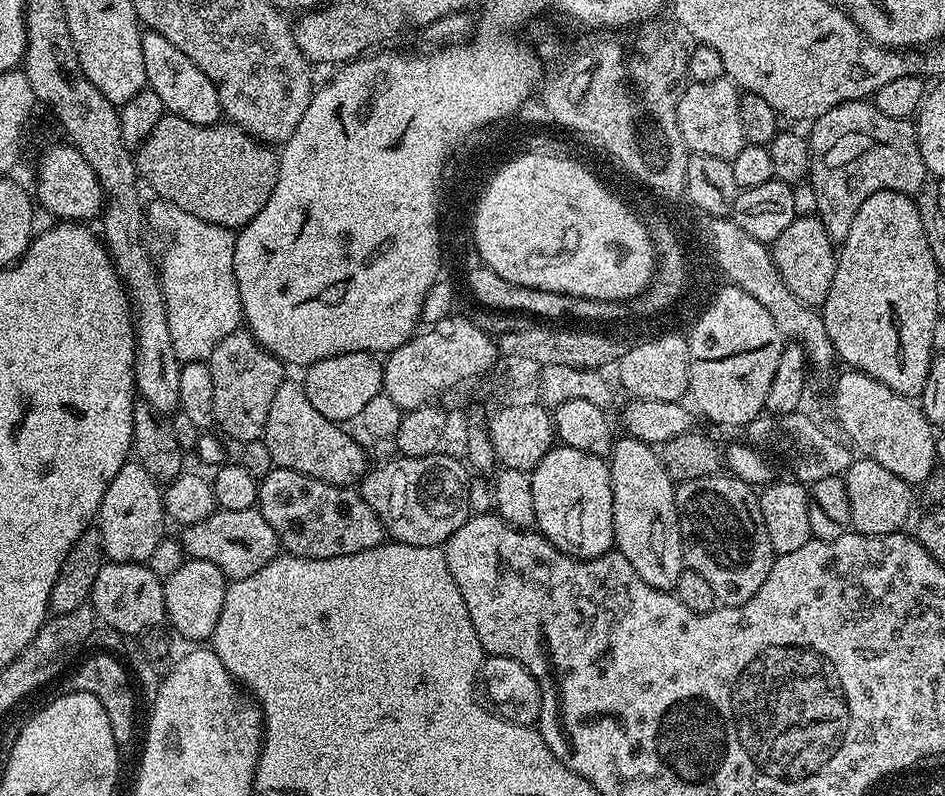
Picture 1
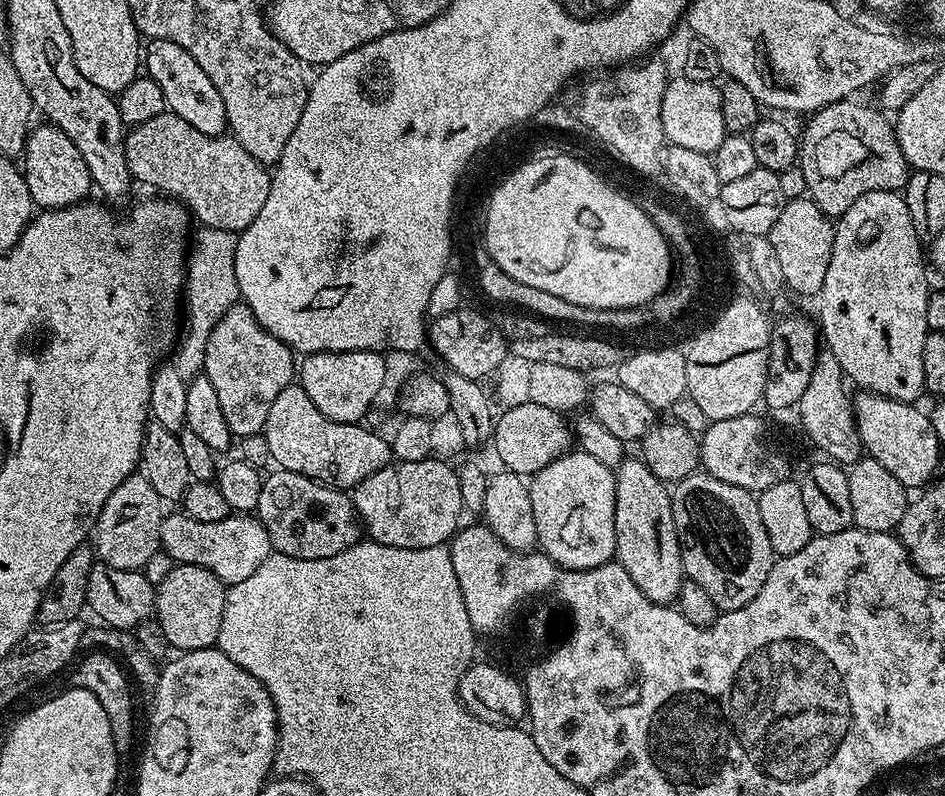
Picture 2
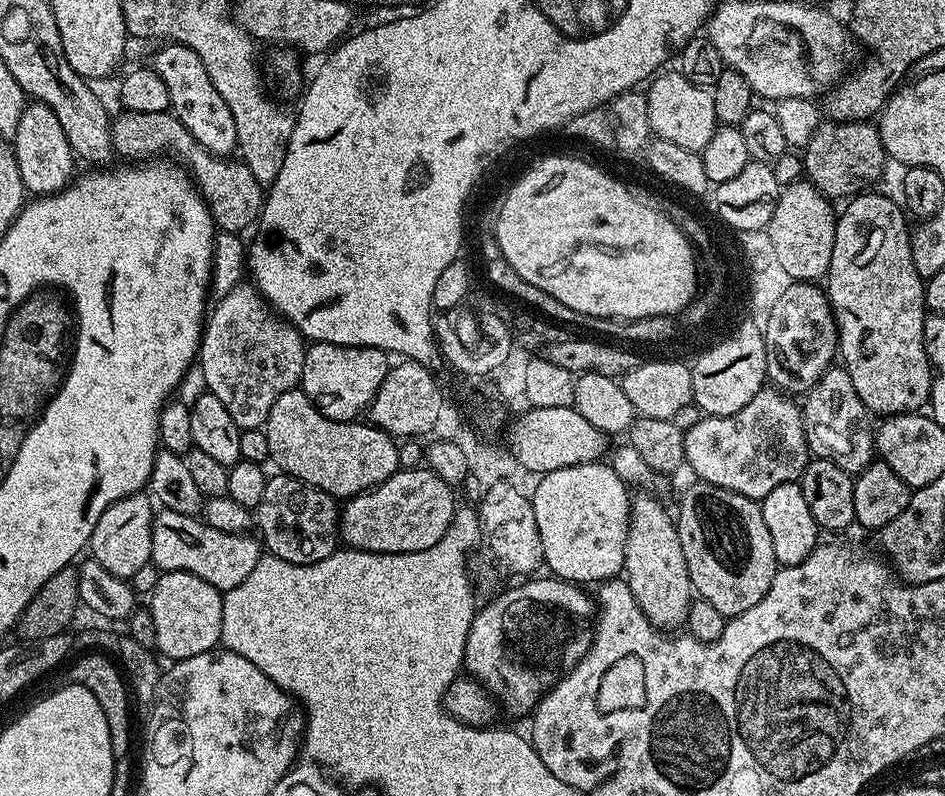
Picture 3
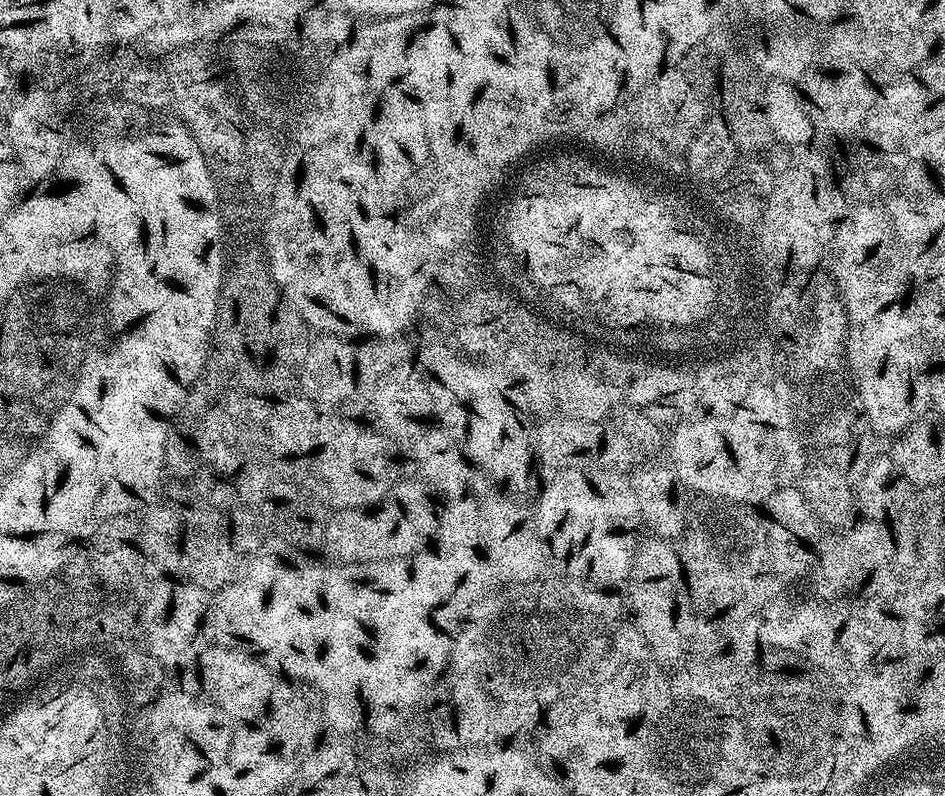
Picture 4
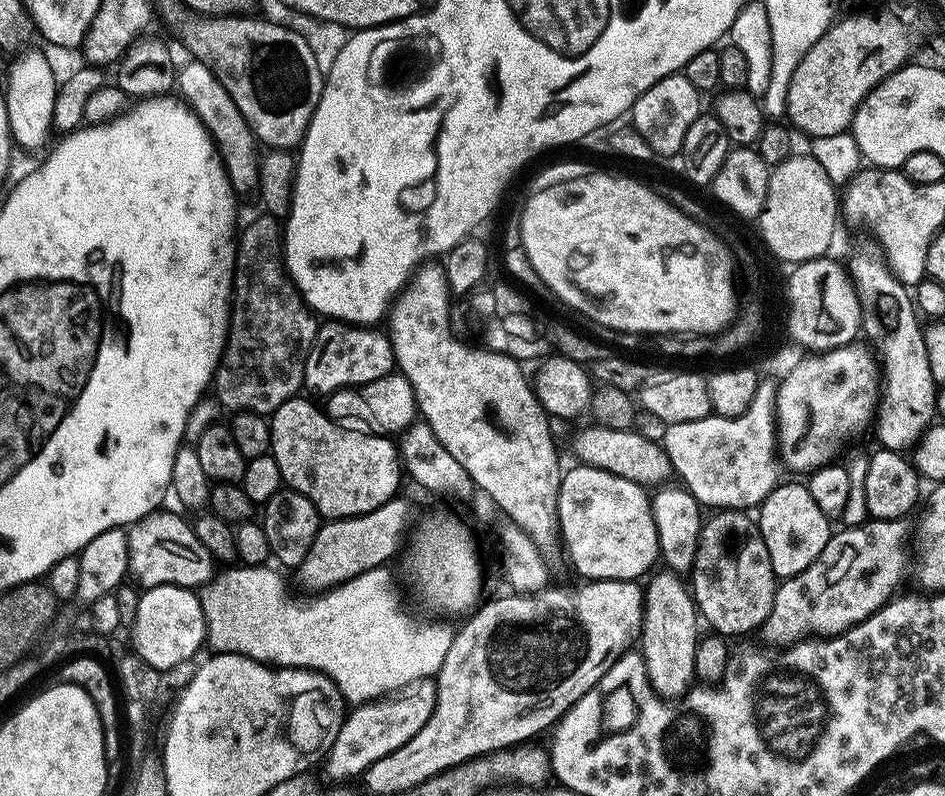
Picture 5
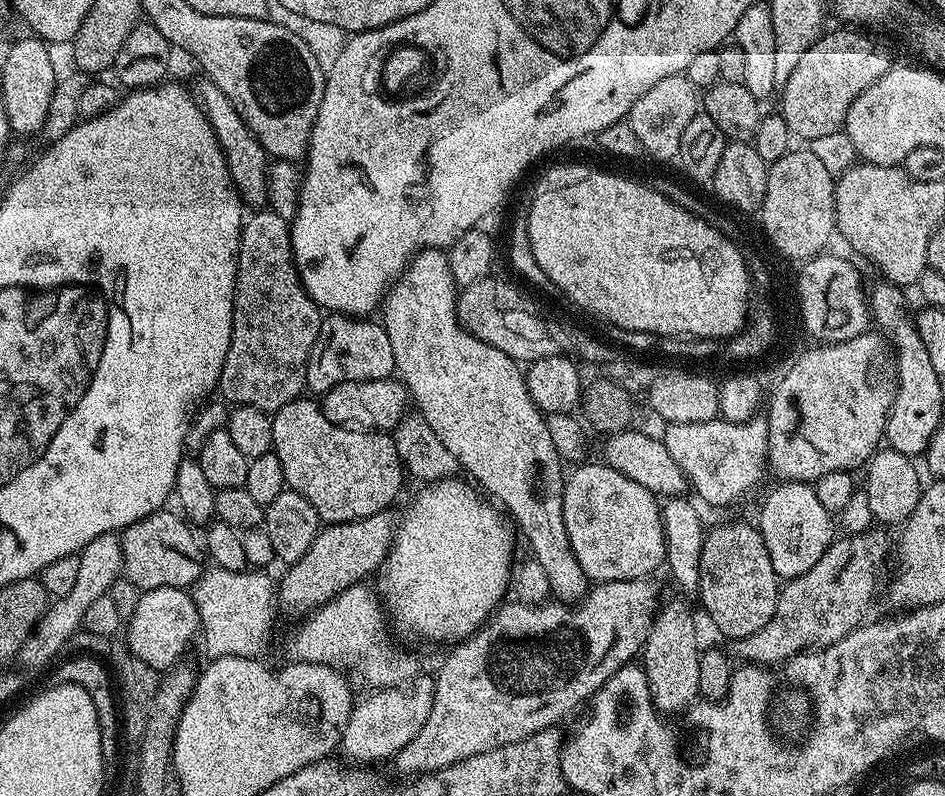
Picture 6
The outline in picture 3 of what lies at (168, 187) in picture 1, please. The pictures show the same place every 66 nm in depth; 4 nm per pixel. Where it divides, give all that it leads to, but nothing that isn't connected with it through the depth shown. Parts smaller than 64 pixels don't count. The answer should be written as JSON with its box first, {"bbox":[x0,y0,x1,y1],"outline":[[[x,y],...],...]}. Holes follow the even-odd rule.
{"bbox":[111,110,263,233],"outline":[[[126,110],[118,119],[115,117],[111,125],[113,149],[119,155],[121,153],[128,156],[130,160],[146,160],[164,153],[176,154],[179,161],[185,165],[190,164],[189,173],[207,202],[208,209],[211,210],[213,223],[221,231],[239,233],[257,221],[260,209],[263,207],[263,185],[250,174],[249,168],[244,163],[228,164],[232,162],[206,151],[171,111],[143,113]]]}

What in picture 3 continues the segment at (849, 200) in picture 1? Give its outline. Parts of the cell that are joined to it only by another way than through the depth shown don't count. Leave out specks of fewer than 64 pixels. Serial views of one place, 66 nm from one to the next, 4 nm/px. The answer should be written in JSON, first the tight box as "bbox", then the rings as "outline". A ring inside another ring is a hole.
{"bbox":[802,122,886,198],"outline":[[[821,122],[810,142],[802,149],[807,179],[829,198],[851,198],[863,193],[871,180],[880,176],[886,153],[880,141],[880,130],[872,122]]]}

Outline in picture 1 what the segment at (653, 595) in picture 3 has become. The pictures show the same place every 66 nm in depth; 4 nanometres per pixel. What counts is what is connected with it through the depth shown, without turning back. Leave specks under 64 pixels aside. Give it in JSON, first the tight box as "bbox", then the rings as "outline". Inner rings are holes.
{"bbox":[607,434,684,590],"outline":[[[627,434],[613,443],[607,457],[612,487],[612,539],[615,551],[621,552],[634,566],[634,574],[661,590],[675,589],[678,574],[683,572],[684,551],[676,513],[676,484],[664,469],[657,449]]]}

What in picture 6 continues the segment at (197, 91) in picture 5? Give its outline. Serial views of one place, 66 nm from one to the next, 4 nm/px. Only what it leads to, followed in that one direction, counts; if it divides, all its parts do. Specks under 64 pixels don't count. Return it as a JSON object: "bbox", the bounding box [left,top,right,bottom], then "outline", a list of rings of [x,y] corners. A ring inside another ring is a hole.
{"bbox":[198,78,270,209],"outline":[[[204,78],[201,81],[198,103],[214,130],[220,149],[224,152],[226,166],[230,170],[230,178],[234,182],[236,192],[249,209],[263,209],[268,202],[270,157],[258,142],[256,135],[250,130],[250,126],[246,126],[242,114],[238,114],[234,102],[230,102],[230,98],[226,98],[226,94],[222,94],[222,90],[218,90],[218,86],[214,86],[212,80]]]}

